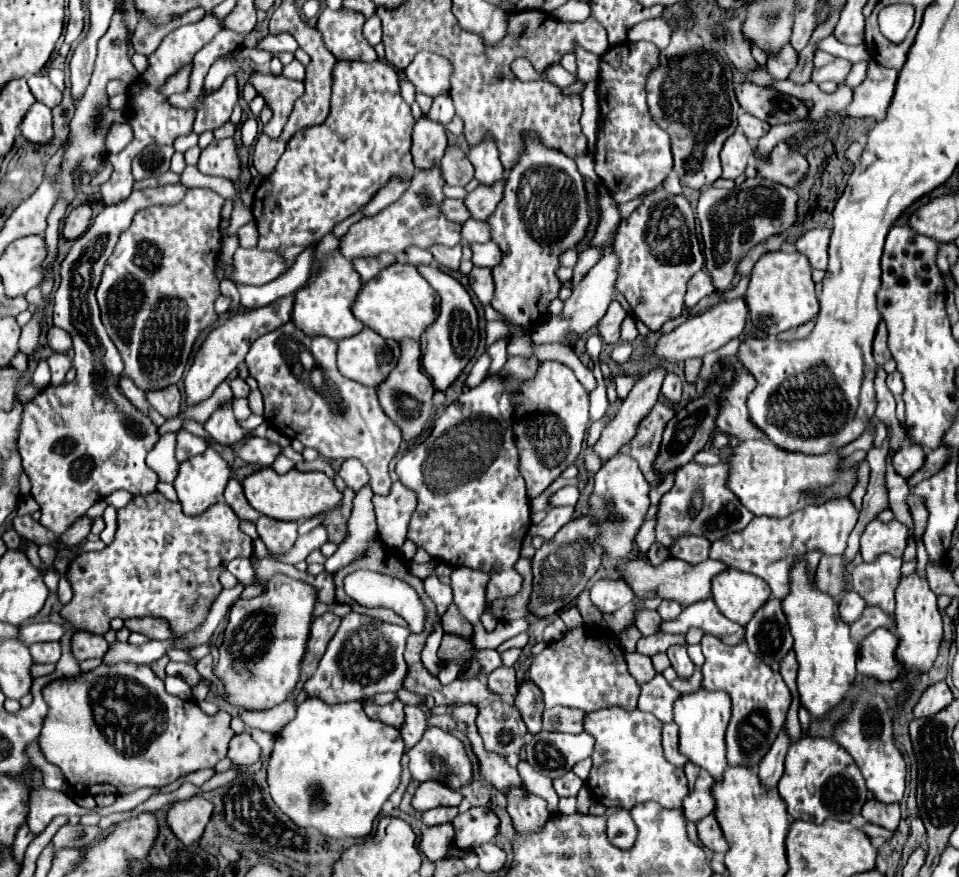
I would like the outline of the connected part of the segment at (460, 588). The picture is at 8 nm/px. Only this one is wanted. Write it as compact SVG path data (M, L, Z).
M456 566L450 578L450 586L454 592L454 604L458 606L462 616L474 626L474 630L484 634L484 628L480 624L480 616L486 610L484 588L486 588L486 582L490 576L486 572Z

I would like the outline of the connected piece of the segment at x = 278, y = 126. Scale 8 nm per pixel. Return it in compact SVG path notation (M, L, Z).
M252 72L250 80L256 92L262 94L266 104L272 108L272 118L268 124L262 126L262 134L270 138L278 138L292 112L296 98L304 94L304 84L290 80L286 76L272 76L272 74L262 74L262 72Z

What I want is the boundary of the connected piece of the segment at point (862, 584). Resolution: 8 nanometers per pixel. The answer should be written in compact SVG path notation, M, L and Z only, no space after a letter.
M882 554L876 562L862 562L850 570L854 592L866 600L866 606L882 608L890 618L894 618L894 592L900 582L900 566L902 558Z

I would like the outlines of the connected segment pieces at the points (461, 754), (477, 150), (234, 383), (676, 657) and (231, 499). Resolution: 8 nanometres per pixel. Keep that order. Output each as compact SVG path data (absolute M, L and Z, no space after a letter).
M428 728L422 736L422 740L408 750L410 756L410 772L412 778L424 782L424 780L438 780L442 784L446 784L452 790L460 790L468 784L472 784L474 776L472 776L472 762L464 750L464 744L452 736L450 732L444 732L440 728Z
M484 136L482 144L470 146L468 160L476 168L476 178L480 184L492 184L502 178L502 164L498 160L498 148L494 146L494 136Z
M242 378L230 380L230 388L232 388L232 392L234 392L234 398L246 398L248 392L250 392L248 384L246 384Z
M674 646L674 648L670 648L668 658L670 658L672 668L676 670L678 678L684 678L684 680L686 680L686 678L692 676L692 672L694 672L694 664L692 664L692 660L688 658L686 648L682 648L682 646Z
M232 478L224 490L224 502L230 504L230 508L234 508L234 514L240 516L240 520L250 520L250 522L256 522L260 518L260 514L250 508L244 500L244 494L242 494L242 486L236 478Z

